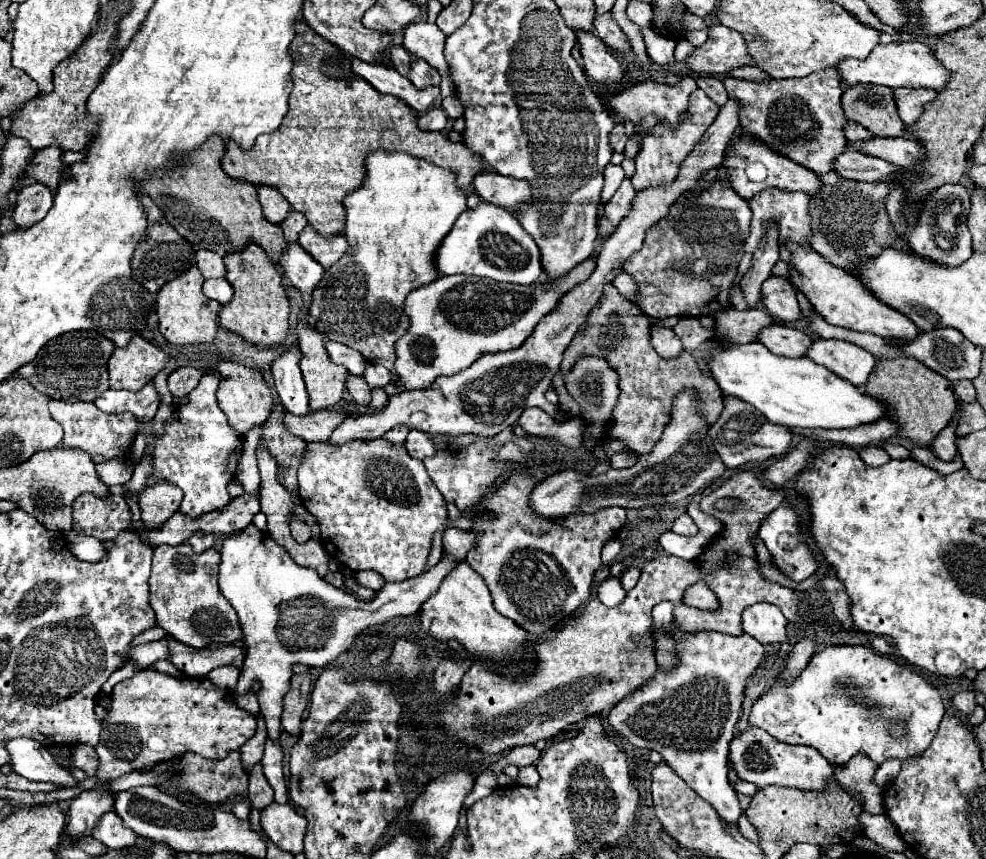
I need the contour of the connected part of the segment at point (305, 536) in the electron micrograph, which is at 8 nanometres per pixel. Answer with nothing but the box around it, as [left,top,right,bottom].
[291,518,311,544]

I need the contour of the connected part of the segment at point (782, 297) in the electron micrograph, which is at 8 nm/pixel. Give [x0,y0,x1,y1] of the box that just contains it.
[761,276,801,324]

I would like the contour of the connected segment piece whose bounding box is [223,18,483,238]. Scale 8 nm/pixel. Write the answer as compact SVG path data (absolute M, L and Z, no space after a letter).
M297 20L297 34L291 44L291 56L295 60L295 66L291 70L293 78L293 92L289 96L289 112L283 120L279 132L259 136L255 148L251 152L243 152L241 148L235 148L235 144L229 144L227 156L223 156L223 170L243 182L251 182L253 186L269 186L275 188L295 212L301 212L307 222L325 238L331 238L335 234L345 232L345 206L343 198L347 192L351 194L363 184L363 178L367 176L365 170L365 158L371 152L387 150L387 152L405 152L415 158L421 158L425 162L431 162L435 166L447 168L455 174L455 182L459 188L463 188L467 194L475 194L473 178L483 172L483 160L475 154L471 154L463 142L451 142L441 132L423 132L417 126L417 112L409 108L403 100L395 96L383 96L371 88L363 78L351 76L349 72L349 58L335 48L335 44L321 38L315 30L311 30L305 20Z

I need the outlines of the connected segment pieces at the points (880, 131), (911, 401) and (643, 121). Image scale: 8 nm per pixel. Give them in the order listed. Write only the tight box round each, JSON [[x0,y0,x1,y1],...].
[[843,84,905,136],[865,358,955,446],[605,76,697,134]]

